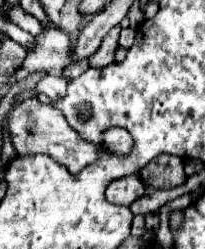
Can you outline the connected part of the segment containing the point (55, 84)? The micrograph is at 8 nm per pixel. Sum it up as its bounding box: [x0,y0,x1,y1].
[37,74,67,102]

